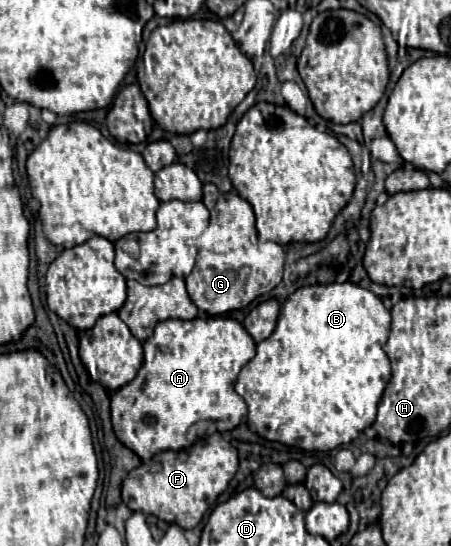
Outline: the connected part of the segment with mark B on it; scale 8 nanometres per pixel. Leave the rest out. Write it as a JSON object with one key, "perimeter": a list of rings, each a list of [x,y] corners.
{"perimeter":[[[315,284],[293,292],[281,308],[277,328],[267,340],[257,344],[255,358],[243,366],[235,382],[235,392],[249,408],[249,428],[265,440],[301,450],[327,452],[353,442],[375,422],[377,404],[391,380],[389,358],[383,350],[389,328],[389,310],[371,290],[357,284]]]}

